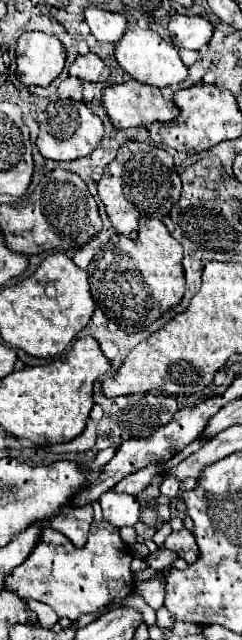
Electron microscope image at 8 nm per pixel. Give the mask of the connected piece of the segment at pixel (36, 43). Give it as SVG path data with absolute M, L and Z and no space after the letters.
M25 32L17 40L17 72L25 86L49 86L65 66L65 48L53 34Z

